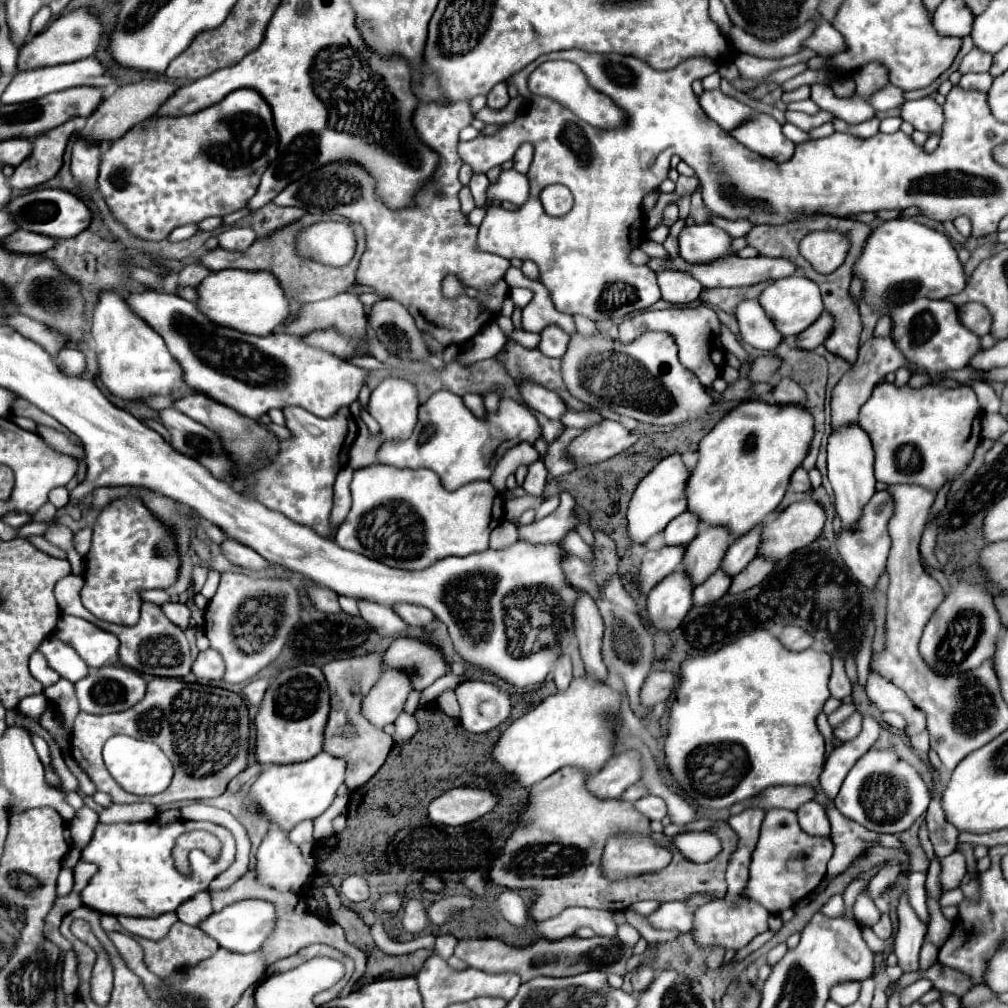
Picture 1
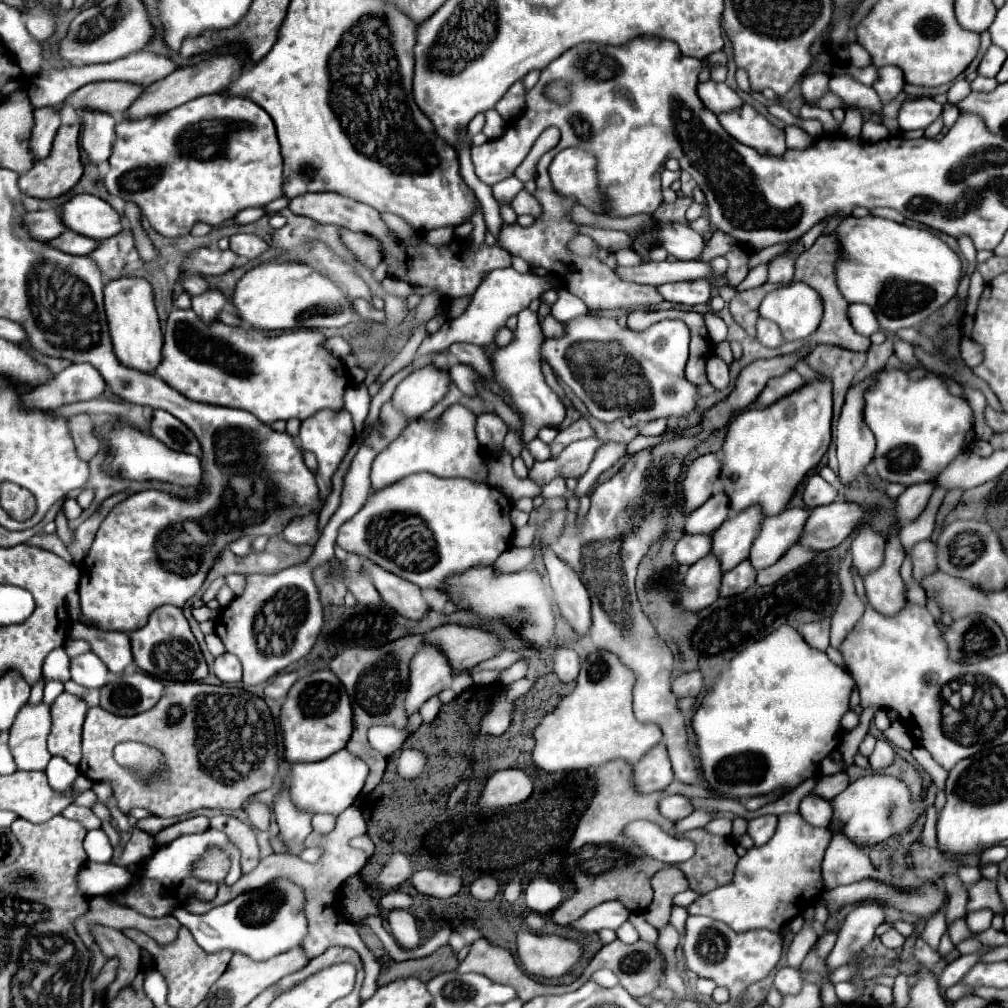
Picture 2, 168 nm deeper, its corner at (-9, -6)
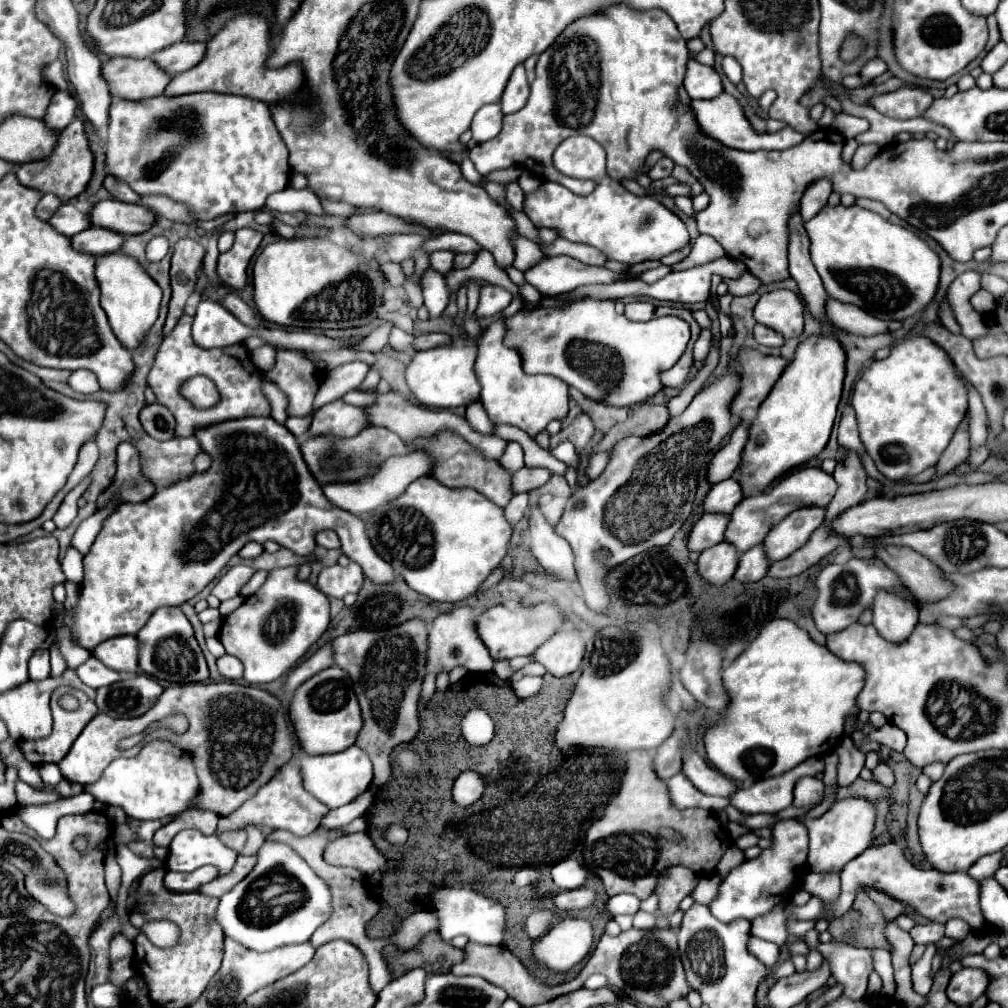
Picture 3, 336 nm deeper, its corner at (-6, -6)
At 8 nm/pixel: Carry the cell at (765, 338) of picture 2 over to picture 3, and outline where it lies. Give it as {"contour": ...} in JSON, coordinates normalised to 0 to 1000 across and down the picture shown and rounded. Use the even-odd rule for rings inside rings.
{"contour":[[[749,321],[749,337],[753,341],[765,343],[765,345],[773,345],[779,339],[779,335],[773,333],[773,329],[769,329],[769,327],[765,327],[765,325],[757,323],[757,321]]]}

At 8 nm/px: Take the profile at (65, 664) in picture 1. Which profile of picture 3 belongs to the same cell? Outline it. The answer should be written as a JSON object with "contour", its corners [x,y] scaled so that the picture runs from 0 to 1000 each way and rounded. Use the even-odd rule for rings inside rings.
{"contour":[[[88,651],[88,655],[76,663],[76,671],[90,683],[100,683],[100,681],[106,681],[106,679],[120,675],[118,667],[106,663],[94,651]]]}

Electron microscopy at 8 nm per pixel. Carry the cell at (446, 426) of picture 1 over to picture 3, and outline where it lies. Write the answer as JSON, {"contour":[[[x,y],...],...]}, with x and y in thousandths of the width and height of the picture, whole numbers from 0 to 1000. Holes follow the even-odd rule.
{"contour":[[[414,446],[414,448],[402,450],[402,452],[382,456],[382,460],[376,466],[372,466],[368,472],[364,472],[362,476],[346,478],[346,480],[322,480],[320,488],[332,504],[340,504],[340,506],[356,512],[360,508],[372,506],[372,504],[396,494],[410,476],[414,476],[416,472],[424,472],[424,470],[428,470],[428,452],[424,448]]]}

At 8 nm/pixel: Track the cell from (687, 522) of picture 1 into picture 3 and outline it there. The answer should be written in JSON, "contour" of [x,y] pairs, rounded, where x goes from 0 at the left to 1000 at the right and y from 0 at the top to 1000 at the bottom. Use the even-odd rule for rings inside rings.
{"contour":[[[729,474],[715,476],[705,484],[697,498],[699,508],[717,508],[723,510],[737,496],[737,486]]]}

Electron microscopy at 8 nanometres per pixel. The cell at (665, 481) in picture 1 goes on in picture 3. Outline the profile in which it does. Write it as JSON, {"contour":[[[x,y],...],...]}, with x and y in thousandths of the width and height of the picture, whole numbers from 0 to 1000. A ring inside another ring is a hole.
{"contour":[[[735,419],[725,435],[723,435],[723,440],[719,440],[705,456],[703,460],[703,470],[701,470],[701,476],[705,480],[709,478],[715,478],[715,476],[721,476],[727,472],[727,468],[731,466],[733,462],[733,456],[735,456],[735,448],[741,440],[741,429],[743,429],[743,423],[745,419]]]}

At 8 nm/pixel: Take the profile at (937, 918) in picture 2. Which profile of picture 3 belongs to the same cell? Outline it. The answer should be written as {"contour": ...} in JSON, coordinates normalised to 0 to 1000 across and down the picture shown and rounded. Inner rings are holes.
{"contour":[[[920,938],[916,950],[912,954],[908,954],[904,960],[904,972],[906,972],[906,980],[912,984],[912,986],[922,986],[924,982],[924,976],[926,976],[926,968],[924,968],[924,950],[926,946],[930,944],[928,938]]]}

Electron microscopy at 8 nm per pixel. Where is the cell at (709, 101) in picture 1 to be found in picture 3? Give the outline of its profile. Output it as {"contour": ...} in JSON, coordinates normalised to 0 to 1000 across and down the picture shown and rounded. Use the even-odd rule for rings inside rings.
{"contour":[[[689,60],[682,62],[682,73],[680,73],[678,85],[688,99],[707,97],[717,91],[713,73],[705,65],[697,65]]]}

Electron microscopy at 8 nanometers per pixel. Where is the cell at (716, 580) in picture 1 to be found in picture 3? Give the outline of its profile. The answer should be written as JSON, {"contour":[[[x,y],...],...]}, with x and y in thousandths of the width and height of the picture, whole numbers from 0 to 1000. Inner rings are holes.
{"contour":[[[753,540],[735,550],[729,573],[733,577],[751,577],[761,569],[761,563],[763,563],[763,556],[761,556],[757,540]]]}

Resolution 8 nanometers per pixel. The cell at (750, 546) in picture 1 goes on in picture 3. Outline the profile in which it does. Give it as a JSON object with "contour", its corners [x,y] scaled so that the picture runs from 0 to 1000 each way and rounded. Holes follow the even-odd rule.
{"contour":[[[793,504],[785,508],[781,514],[773,518],[773,522],[765,524],[757,538],[763,556],[771,558],[785,552],[803,536],[805,528],[811,526],[816,520],[816,516],[818,516],[816,504]]]}

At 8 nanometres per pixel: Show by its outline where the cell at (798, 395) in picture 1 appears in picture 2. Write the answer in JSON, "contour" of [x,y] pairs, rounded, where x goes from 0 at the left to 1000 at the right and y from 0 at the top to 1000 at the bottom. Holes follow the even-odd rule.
{"contour":[[[784,367],[780,373],[774,373],[774,375],[764,377],[762,383],[760,383],[760,387],[754,391],[754,395],[752,395],[750,401],[752,403],[764,403],[764,401],[776,397],[778,393],[794,387],[798,381],[800,379],[794,375],[794,371],[790,367]]]}

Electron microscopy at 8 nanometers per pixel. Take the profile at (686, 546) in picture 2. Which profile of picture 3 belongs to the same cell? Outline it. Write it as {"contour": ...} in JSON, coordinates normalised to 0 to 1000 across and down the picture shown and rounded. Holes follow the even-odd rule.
{"contour":[[[697,510],[684,530],[684,546],[697,548],[713,538],[717,538],[719,524],[723,520],[721,510]]]}

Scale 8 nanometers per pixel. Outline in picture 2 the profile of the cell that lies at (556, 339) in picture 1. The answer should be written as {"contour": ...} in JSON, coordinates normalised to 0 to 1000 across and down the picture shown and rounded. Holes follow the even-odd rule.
{"contour":[[[542,313],[538,319],[538,331],[540,335],[558,335],[562,331],[562,321],[554,319],[548,313]]]}

